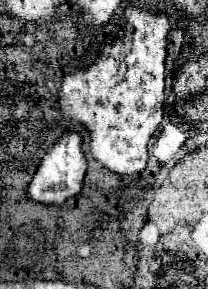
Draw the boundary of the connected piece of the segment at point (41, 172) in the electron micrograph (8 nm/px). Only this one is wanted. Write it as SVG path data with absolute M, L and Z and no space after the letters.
M64 131L64 135L50 147L50 151L42 157L40 167L28 187L28 197L38 203L62 205L70 197L78 195L82 189L82 181L86 175L86 157L82 153L82 135L76 131Z

